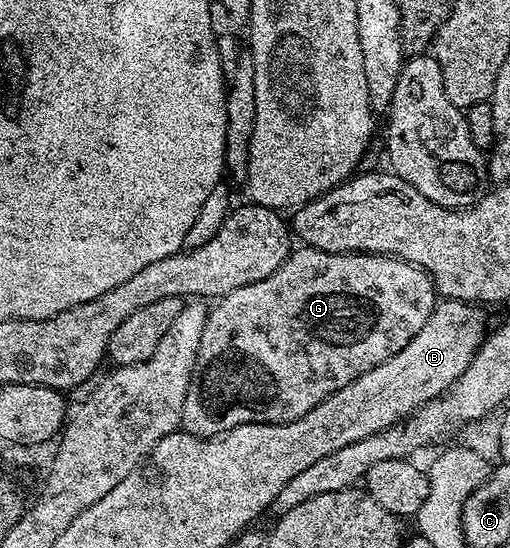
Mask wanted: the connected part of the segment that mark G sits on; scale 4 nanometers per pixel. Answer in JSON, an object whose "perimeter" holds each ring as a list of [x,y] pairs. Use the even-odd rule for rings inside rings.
{"perimeter":[[[293,248],[289,252],[288,258],[282,263],[282,267],[278,267],[278,271],[274,271],[274,275],[258,283],[238,287],[238,291],[230,291],[211,306],[206,327],[202,331],[202,343],[198,343],[198,359],[194,363],[190,387],[186,391],[186,403],[180,420],[183,432],[193,433],[196,437],[217,437],[219,433],[239,425],[250,423],[277,425],[302,419],[302,415],[318,407],[318,403],[322,403],[331,393],[337,393],[378,363],[402,351],[402,347],[406,347],[406,343],[410,343],[410,339],[418,335],[422,323],[430,319],[438,300],[436,286],[433,285],[431,277],[412,262],[382,253],[327,253],[321,249],[299,248]]]}

